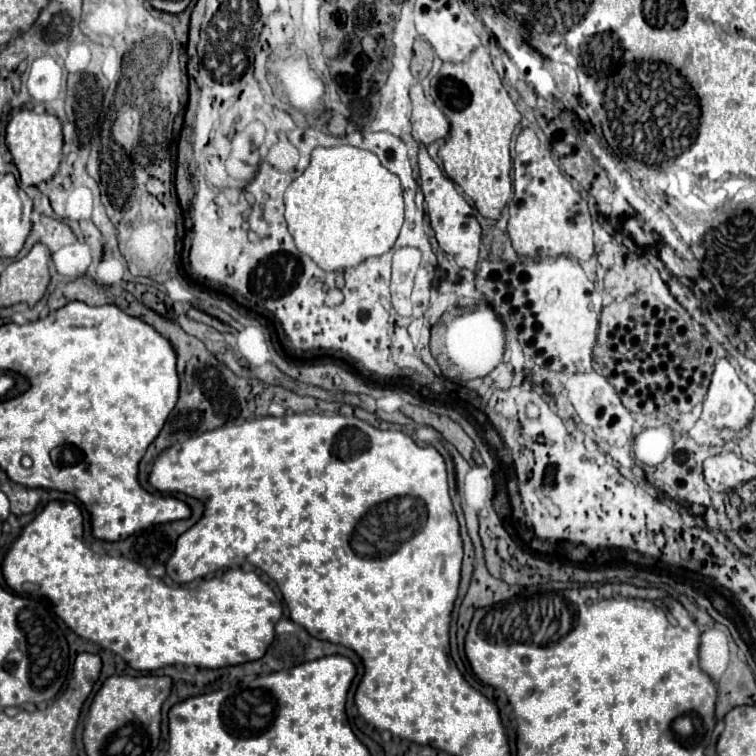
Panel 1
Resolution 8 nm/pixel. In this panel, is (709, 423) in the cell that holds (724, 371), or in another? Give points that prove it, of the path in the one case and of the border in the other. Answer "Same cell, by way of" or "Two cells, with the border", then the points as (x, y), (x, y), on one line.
Same cell, by way of (717, 398)

